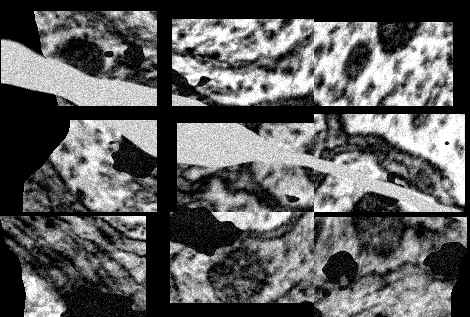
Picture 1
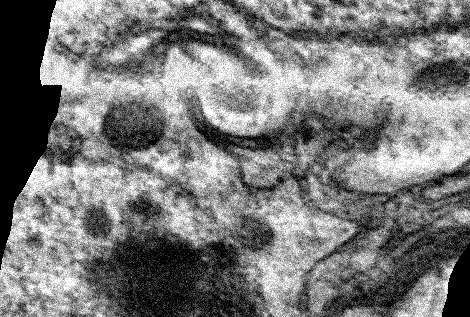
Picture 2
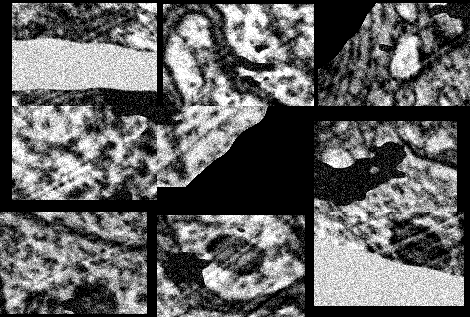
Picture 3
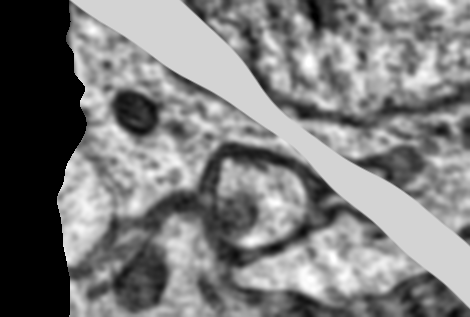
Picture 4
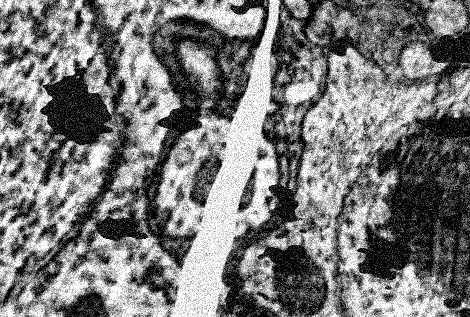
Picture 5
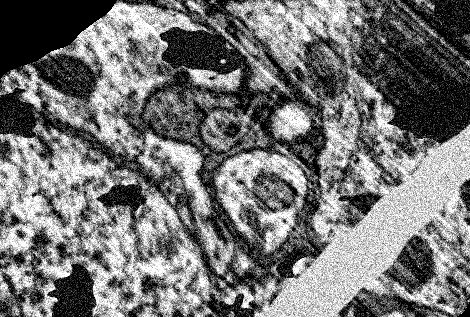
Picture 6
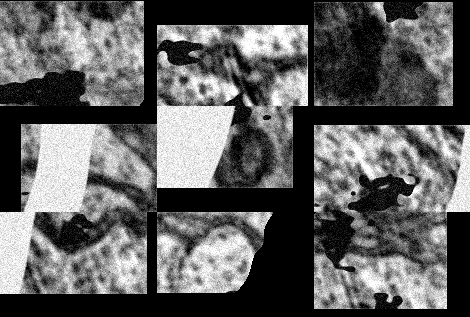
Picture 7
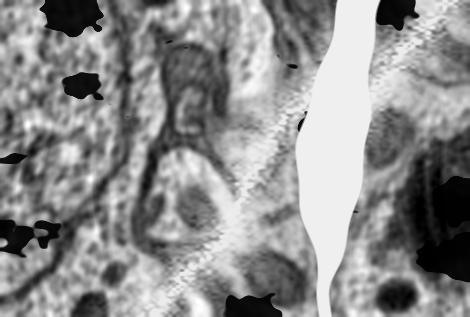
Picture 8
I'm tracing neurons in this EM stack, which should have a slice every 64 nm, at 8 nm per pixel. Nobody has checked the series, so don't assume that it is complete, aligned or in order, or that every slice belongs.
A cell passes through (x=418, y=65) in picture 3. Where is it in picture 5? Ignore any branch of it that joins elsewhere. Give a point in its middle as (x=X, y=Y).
(x=298, y=7)

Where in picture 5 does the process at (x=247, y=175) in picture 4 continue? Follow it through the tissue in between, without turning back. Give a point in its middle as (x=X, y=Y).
(x=205, y=183)

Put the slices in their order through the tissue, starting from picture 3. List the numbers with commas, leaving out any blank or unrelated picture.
3, 5, 2, 6, 8, 1, 4, 7

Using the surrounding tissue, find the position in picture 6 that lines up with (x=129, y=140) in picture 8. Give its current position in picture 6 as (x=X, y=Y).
(x=178, y=189)

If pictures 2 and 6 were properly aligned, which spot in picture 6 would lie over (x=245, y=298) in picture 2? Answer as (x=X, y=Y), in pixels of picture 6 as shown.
(x=367, y=13)

